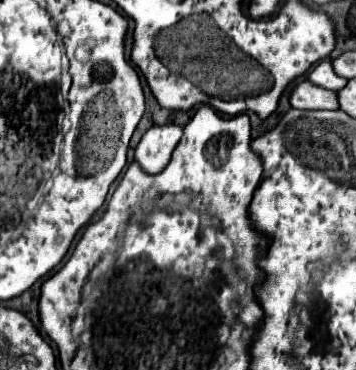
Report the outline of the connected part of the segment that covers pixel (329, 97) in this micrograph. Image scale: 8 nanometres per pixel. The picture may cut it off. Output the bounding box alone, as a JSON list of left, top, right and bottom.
[289,81,337,109]

